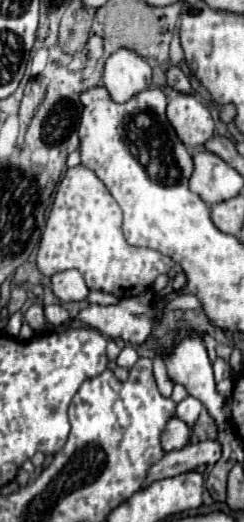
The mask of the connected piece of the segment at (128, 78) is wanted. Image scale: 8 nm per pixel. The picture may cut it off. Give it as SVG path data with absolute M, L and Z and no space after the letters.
M119 49L105 61L103 85L111 99L123 103L151 85L151 65L131 49Z

